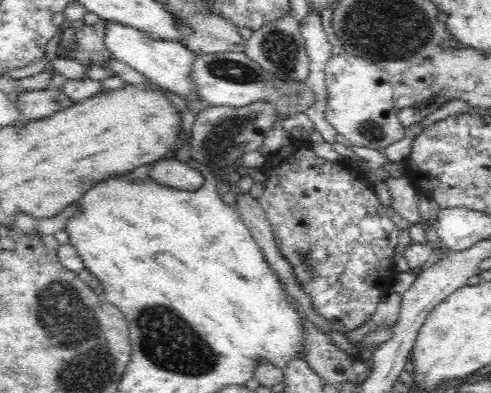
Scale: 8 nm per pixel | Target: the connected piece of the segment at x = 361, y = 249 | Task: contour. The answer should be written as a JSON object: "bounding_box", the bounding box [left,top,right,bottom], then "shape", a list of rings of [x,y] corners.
{"bounding_box":[258,139,400,334],"shape":[[[292,139],[289,144],[279,148],[275,153],[271,153],[263,171],[265,176],[267,176],[267,180],[265,182],[265,190],[263,195],[259,197],[258,203],[265,210],[266,219],[271,227],[272,237],[275,244],[277,244],[279,255],[287,260],[289,266],[291,266],[291,276],[295,277],[295,284],[307,295],[308,300],[311,301],[311,311],[315,312],[315,315],[319,316],[319,319],[323,320],[323,323],[327,324],[327,328],[331,328],[331,332],[343,334],[358,326],[362,326],[371,319],[373,312],[379,307],[379,301],[382,301],[383,297],[391,293],[394,283],[393,279],[396,274],[394,271],[393,255],[395,255],[395,248],[397,247],[398,236],[400,235],[397,225],[388,217],[386,210],[377,201],[374,183],[369,183],[367,174],[362,170],[358,171],[353,168],[347,159],[343,161],[331,161],[318,157],[311,145],[309,146],[307,143],[298,144],[296,139]]]}

